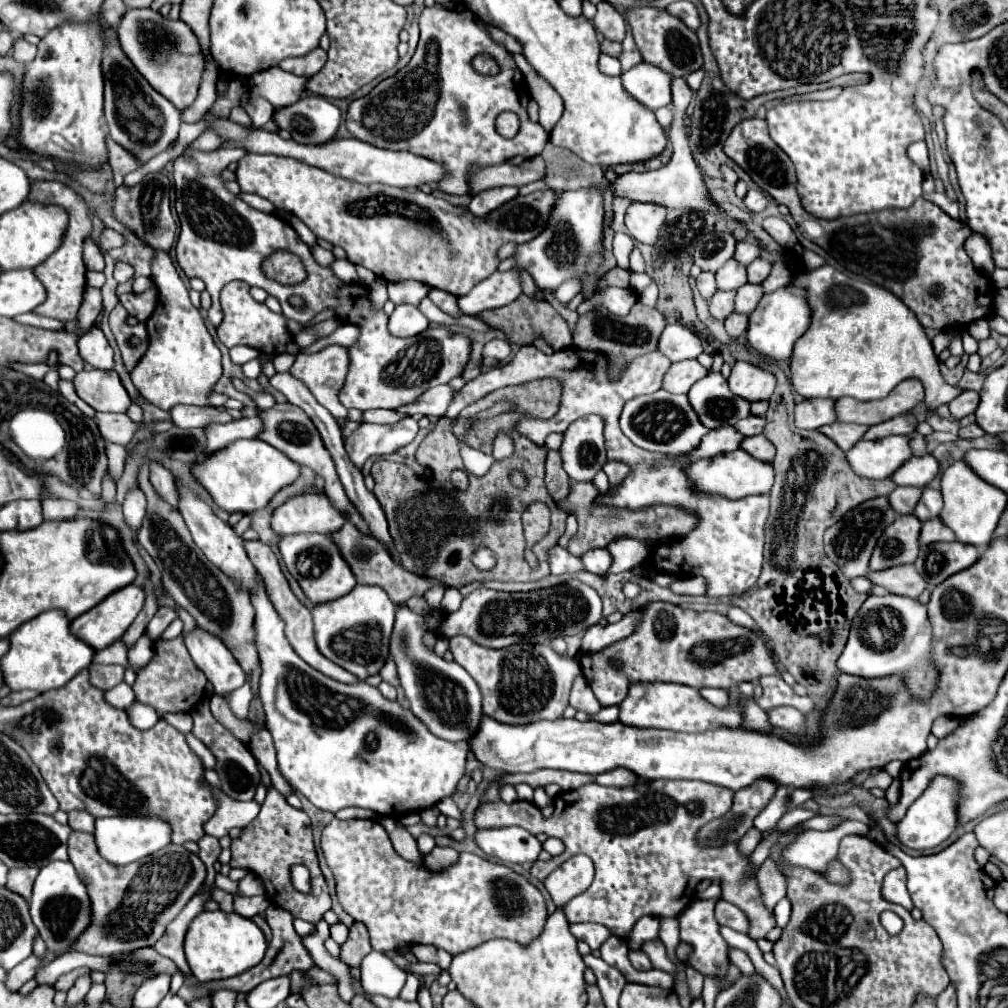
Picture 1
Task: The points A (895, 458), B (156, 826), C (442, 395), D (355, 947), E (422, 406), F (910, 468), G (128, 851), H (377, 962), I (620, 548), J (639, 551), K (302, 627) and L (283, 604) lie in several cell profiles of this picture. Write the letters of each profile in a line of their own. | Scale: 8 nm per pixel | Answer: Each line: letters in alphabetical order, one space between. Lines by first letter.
A
B G
C E
D
F
H
I J
K L

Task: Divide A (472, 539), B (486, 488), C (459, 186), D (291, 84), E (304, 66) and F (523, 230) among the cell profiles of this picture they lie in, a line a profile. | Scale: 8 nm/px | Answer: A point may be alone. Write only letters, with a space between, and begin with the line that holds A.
A B
C
D
E
F

